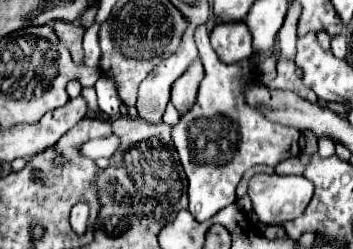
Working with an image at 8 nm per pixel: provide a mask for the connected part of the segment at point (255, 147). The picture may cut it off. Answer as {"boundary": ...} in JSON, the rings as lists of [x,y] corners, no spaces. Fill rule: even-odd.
{"boundary":[[[205,24],[197,26],[195,42],[205,66],[205,78],[201,82],[197,102],[181,116],[179,124],[173,126],[173,142],[189,182],[189,212],[195,220],[203,222],[213,218],[223,206],[235,202],[235,188],[245,170],[255,164],[277,166],[281,160],[297,156],[301,132],[263,120],[261,112],[255,112],[255,108],[245,104],[243,84],[251,64],[221,62],[209,44],[209,30]]]}

